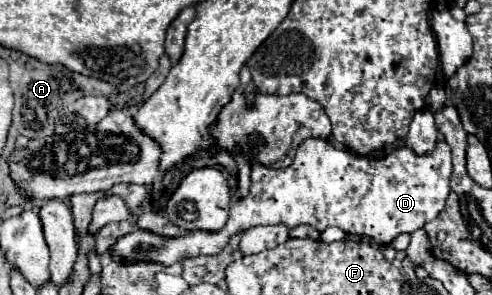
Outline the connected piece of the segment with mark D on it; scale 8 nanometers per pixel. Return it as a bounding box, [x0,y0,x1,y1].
[112,139,452,265]

